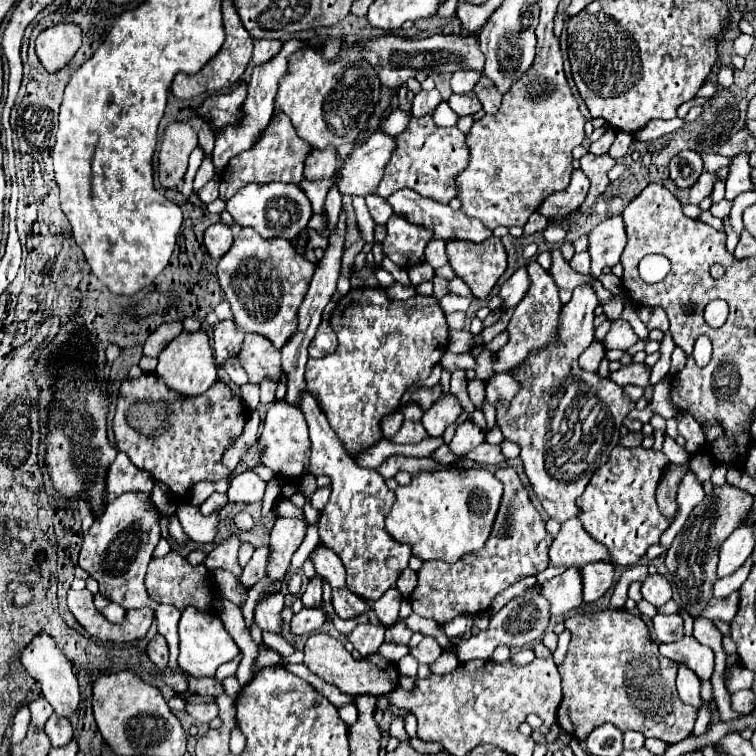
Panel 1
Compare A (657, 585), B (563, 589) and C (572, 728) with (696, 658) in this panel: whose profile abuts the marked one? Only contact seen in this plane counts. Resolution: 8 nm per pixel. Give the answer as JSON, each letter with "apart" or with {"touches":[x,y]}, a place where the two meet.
{"A":"apart","B":"apart","C":{"touches":[665,656]}}

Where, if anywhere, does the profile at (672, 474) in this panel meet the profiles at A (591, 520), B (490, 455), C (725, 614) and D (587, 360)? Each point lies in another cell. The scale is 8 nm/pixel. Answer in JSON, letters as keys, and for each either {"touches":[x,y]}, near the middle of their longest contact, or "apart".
{"A":{"touches":[655,496]},"B":"apart","C":"apart","D":"apart"}

